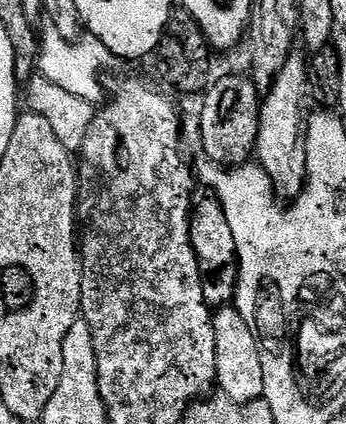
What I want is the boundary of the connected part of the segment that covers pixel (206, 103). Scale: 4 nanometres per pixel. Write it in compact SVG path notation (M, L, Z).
M237 74L214 79L202 99L197 121L199 145L204 150L204 157L224 168L248 163L256 153L262 104L261 93L252 79Z

